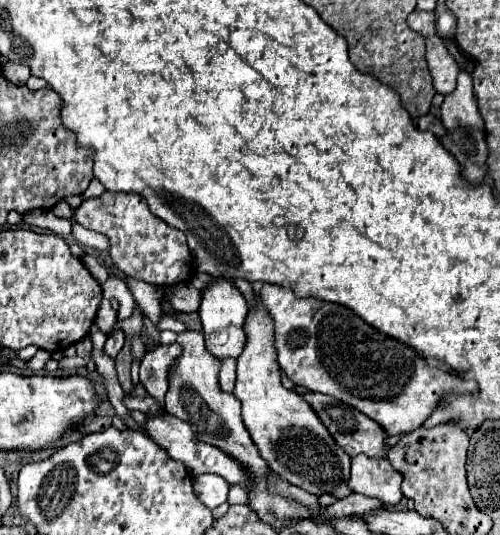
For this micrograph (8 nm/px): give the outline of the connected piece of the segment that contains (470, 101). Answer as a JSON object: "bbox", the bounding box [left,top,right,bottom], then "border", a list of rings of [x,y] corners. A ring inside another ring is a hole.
{"bbox":[441,71,483,131],"border":[[[461,71],[457,89],[445,97],[441,105],[441,121],[447,131],[477,129],[483,131],[483,119],[477,109],[477,99],[471,89],[471,75]]]}

